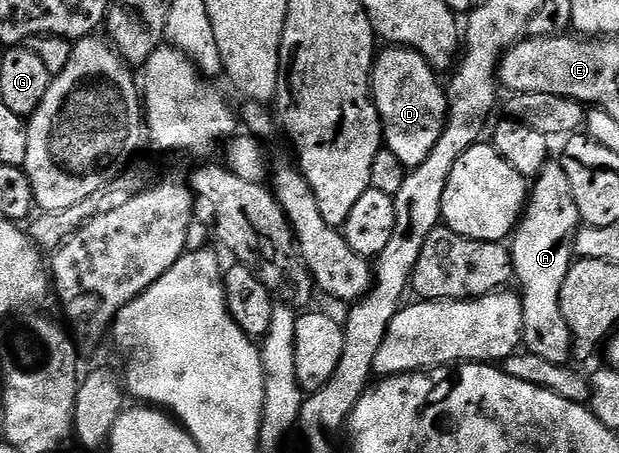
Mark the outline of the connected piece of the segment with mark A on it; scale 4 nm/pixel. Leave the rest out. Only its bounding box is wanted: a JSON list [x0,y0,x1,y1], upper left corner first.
[508,163,579,365]

